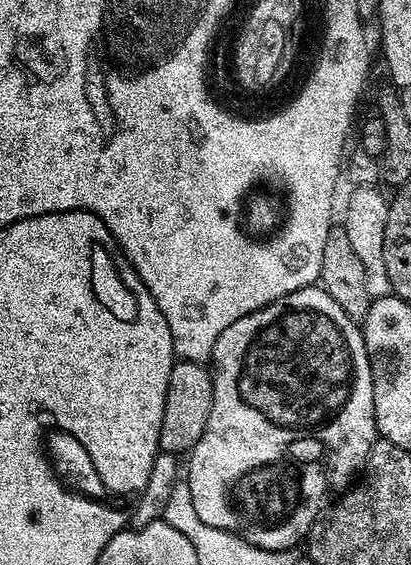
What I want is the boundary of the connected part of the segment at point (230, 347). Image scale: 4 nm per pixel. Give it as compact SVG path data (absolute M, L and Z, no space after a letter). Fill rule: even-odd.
M316 283L309 287L301 287L299 291L293 291L281 299L277 299L273 303L269 303L265 307L261 307L257 311L245 315L241 319L237 319L237 323L229 323L229 327L225 327L225 331L221 331L221 335L217 335L217 343L213 343L213 351L209 358L209 372L211 382L215 388L213 391L213 407L209 411L209 423L205 423L205 435L201 435L201 439L197 439L197 443L192 447L185 461L185 480L189 491L193 495L193 507L196 508L197 515L200 516L201 521L209 523L209 527L217 527L230 533L236 533L236 535L245 538L245 540L257 547L261 547L262 549L295 549L298 546L298 541L300 540L300 544L314 530L315 523L319 520L324 510L356 480L357 474L366 465L367 456L371 454L371 448L375 446L377 440L374 395L375 375L371 370L371 354L367 352L367 344L363 338L363 330L360 322L356 318L349 316L345 311L345 307L341 307L341 303L337 303L337 299L333 299L333 295L327 289L324 289L322 284Z

